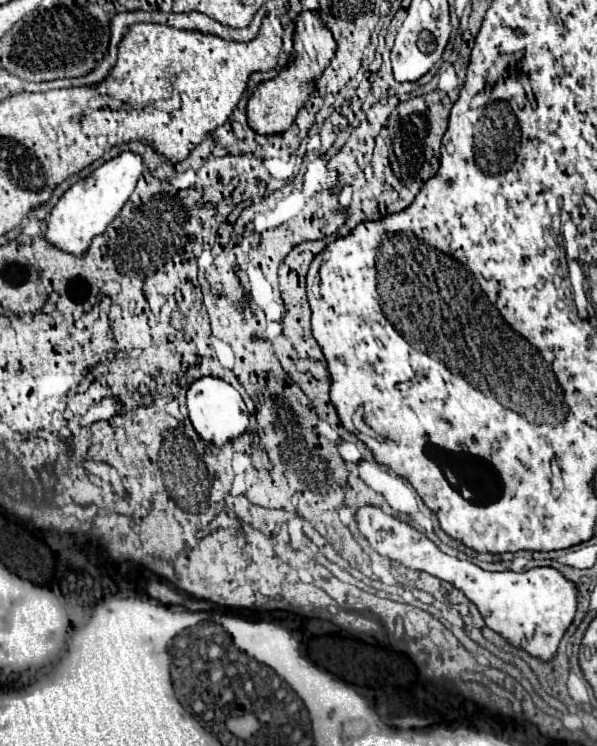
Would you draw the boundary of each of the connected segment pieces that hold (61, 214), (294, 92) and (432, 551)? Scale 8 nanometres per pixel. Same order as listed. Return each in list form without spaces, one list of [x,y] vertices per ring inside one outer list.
[[[122,152],[116,158],[104,162],[100,168],[96,168],[88,178],[76,182],[70,190],[64,192],[64,196],[52,208],[48,216],[46,240],[64,252],[76,256],[84,254],[92,238],[100,236],[108,228],[108,224],[120,214],[122,206],[128,202],[132,190],[136,188],[142,170],[144,170],[144,160],[140,154]]]
[[[314,12],[298,14],[296,30],[294,30],[294,50],[288,64],[278,72],[276,78],[260,82],[248,100],[246,116],[250,128],[256,134],[264,134],[264,136],[282,134],[286,128],[290,128],[298,110],[306,104],[308,96],[312,94],[316,80],[322,76],[324,68],[334,58],[334,52],[336,52],[336,42],[332,34],[322,26],[318,14]]]
[[[364,506],[356,514],[360,532],[368,538],[370,546],[406,568],[428,572],[460,592],[476,604],[478,612],[482,614],[488,628],[498,632],[504,640],[512,646],[526,650],[530,656],[550,662],[556,652],[558,644],[574,620],[576,612],[576,586],[568,582],[558,570],[554,568],[532,568],[526,572],[486,572],[476,564],[460,558],[452,558],[444,554],[434,542],[430,542],[422,532],[400,522],[394,516],[384,514],[380,508]]]

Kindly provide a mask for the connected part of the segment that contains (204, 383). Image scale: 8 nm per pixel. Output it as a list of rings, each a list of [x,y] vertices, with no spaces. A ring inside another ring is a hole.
[[[206,376],[192,382],[186,394],[186,402],[188,402],[188,414],[190,414],[190,422],[194,424],[194,430],[200,434],[202,440],[212,442],[214,446],[224,446],[236,440],[248,428],[248,410],[242,396],[222,378]]]

